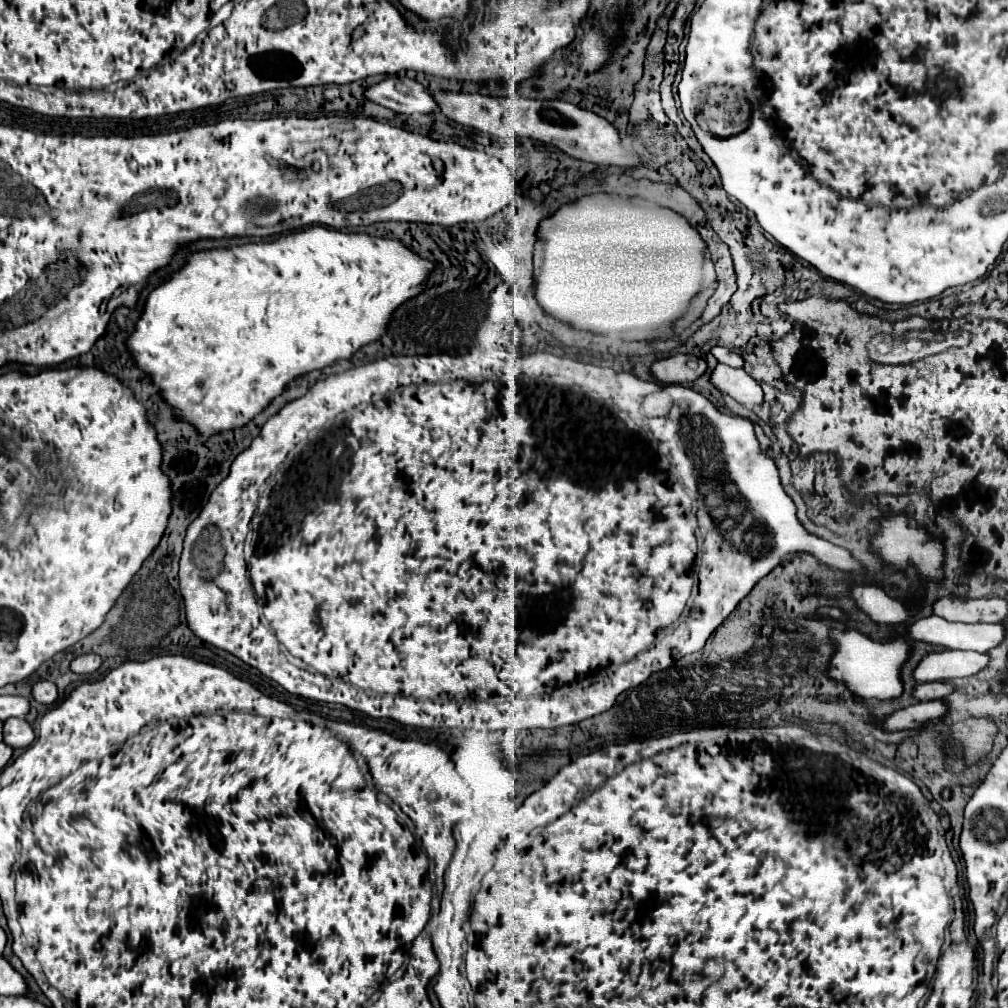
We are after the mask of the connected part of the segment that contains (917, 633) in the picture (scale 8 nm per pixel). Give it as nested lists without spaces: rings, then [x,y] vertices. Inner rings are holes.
[[[926,616],[908,626],[912,640],[938,644],[950,650],[974,650],[988,652],[1004,640],[1002,624],[962,624],[948,622],[940,616]]]

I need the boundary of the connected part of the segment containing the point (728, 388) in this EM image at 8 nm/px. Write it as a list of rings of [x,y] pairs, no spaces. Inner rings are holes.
[[[718,364],[712,374],[710,374],[710,382],[724,394],[732,396],[734,400],[738,400],[740,404],[752,408],[756,404],[762,404],[764,394],[760,384],[750,378],[742,368],[730,368],[726,364]]]

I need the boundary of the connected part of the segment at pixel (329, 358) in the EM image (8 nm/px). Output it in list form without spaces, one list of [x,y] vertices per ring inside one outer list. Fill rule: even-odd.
[[[310,226],[310,228],[290,232],[266,242],[250,242],[250,244],[240,244],[240,246],[230,246],[230,248],[196,250],[186,256],[186,264],[180,270],[176,270],[172,276],[168,276],[158,288],[154,288],[148,294],[144,302],[144,310],[140,318],[136,320],[134,332],[126,340],[128,342],[126,348],[132,360],[136,360],[138,368],[142,368],[146,376],[150,376],[150,382],[158,388],[160,396],[170,404],[176,420],[186,420],[188,424],[194,424],[196,432],[202,432],[204,436],[218,434],[232,428],[242,428],[256,414],[260,414],[276,396],[280,396],[286,390],[286,386],[298,376],[304,376],[312,370],[322,370],[326,366],[334,366],[338,360],[348,360],[362,346],[368,346],[380,340],[386,334],[386,328],[392,320],[394,310],[426,290],[426,280],[432,274],[432,270],[434,270],[434,264],[430,260],[412,252],[398,238],[378,238],[364,232],[342,232],[342,230],[334,230],[326,226]]]

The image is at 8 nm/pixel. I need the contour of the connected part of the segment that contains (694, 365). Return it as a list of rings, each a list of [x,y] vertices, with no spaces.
[[[676,354],[670,358],[656,360],[650,366],[652,376],[658,382],[664,384],[684,384],[684,382],[694,382],[706,372],[706,362],[698,356],[688,356],[688,354]]]

